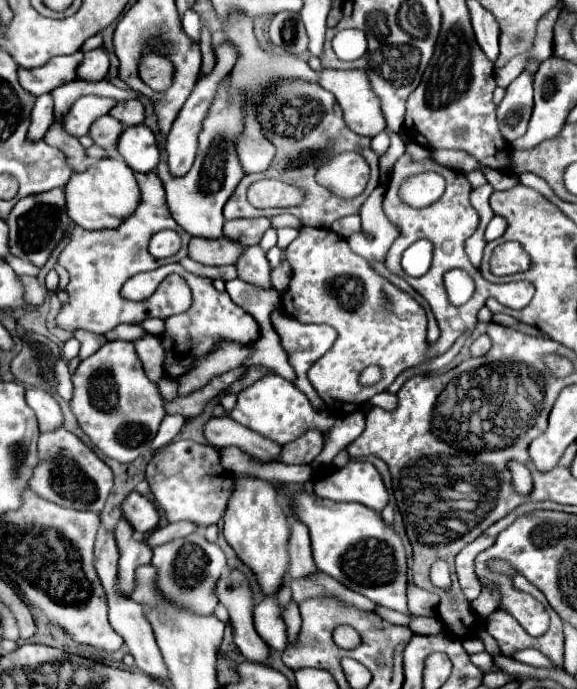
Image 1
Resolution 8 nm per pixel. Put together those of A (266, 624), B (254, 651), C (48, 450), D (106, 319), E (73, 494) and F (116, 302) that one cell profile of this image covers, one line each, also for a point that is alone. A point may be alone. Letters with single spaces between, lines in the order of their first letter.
A
B
C E
D F

